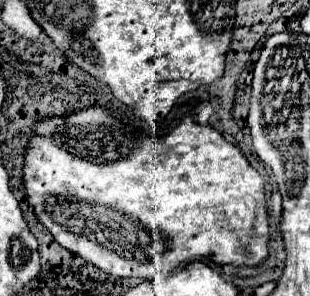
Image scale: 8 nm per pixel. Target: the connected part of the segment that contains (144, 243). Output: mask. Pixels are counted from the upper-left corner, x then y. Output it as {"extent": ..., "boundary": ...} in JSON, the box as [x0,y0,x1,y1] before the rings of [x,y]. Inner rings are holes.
{"extent":[24,107,270,279],"boundary":[[[90,107],[90,109],[84,109],[84,111],[78,111],[78,113],[72,113],[72,115],[68,115],[68,117],[56,117],[56,119],[40,119],[40,121],[38,121],[38,123],[36,123],[36,133],[34,133],[34,135],[32,135],[32,137],[30,137],[30,145],[28,145],[28,153],[26,153],[26,163],[24,163],[24,185],[26,185],[26,191],[28,191],[28,201],[30,201],[30,205],[32,205],[32,209],[34,209],[34,213],[36,213],[36,217],[38,217],[38,219],[40,219],[40,221],[42,221],[42,223],[44,223],[44,225],[46,225],[46,229],[48,229],[48,231],[50,231],[50,233],[52,233],[52,237],[54,237],[54,239],[56,239],[56,241],[58,241],[58,243],[60,243],[60,245],[62,245],[62,247],[64,247],[64,249],[68,249],[68,251],[72,251],[72,253],[76,253],[76,255],[80,255],[80,257],[82,257],[82,259],[86,259],[86,261],[90,261],[90,263],[94,263],[94,265],[96,265],[96,267],[100,267],[100,269],[102,269],[102,271],[104,271],[104,273],[110,273],[110,275],[114,275],[114,277],[120,277],[120,279],[124,279],[124,277],[140,277],[140,279],[152,279],[152,275],[160,275],[160,273],[170,273],[170,271],[174,271],[174,269],[176,269],[176,267],[180,267],[180,265],[184,265],[184,263],[192,263],[192,261],[196,261],[196,259],[204,259],[204,261],[210,261],[210,263],[216,263],[216,265],[236,265],[236,267],[240,267],[240,265],[252,265],[252,267],[254,267],[254,265],[262,265],[262,263],[264,263],[264,261],[266,261],[266,259],[268,259],[268,241],[270,241],[270,231],[268,231],[268,213],[266,213],[266,193],[264,193],[264,179],[262,179],[262,175],[260,175],[260,173],[258,173],[258,171],[256,171],[256,169],[254,169],[254,167],[252,167],[252,165],[250,165],[250,163],[248,163],[248,159],[246,159],[246,157],[244,157],[244,153],[242,153],[242,151],[240,151],[240,149],[238,149],[238,147],[234,147],[234,145],[230,145],[230,143],[228,143],[228,141],[226,141],[226,139],[224,139],[224,137],[222,137],[222,135],[220,135],[220,133],[218,133],[218,131],[216,131],[216,129],[212,129],[212,127],[210,127],[210,125],[198,125],[198,123],[196,123],[196,121],[194,121],[194,117],[192,117],[192,115],[186,115],[186,117],[184,117],[184,119],[182,119],[182,123],[180,123],[180,125],[178,125],[178,127],[176,127],[176,129],[174,129],[174,131],[172,131],[172,133],[168,133],[168,135],[166,135],[166,137],[162,137],[162,139],[160,139],[160,143],[158,143],[158,145],[144,145],[144,143],[146,143],[146,141],[144,141],[144,139],[142,139],[142,137],[138,137],[138,135],[136,135],[136,133],[134,133],[134,131],[132,131],[132,127],[128,127],[128,125],[124,125],[124,123],[120,123],[120,121],[118,121],[118,119],[116,119],[116,117],[112,117],[112,115],[108,115],[108,113],[106,113],[106,111],[104,111],[104,109],[100,109],[100,107]],[[150,227],[152,227],[152,229],[158,229],[158,231],[160,231],[160,233],[162,233],[162,237],[164,237],[164,239],[162,239],[162,245],[164,245],[164,247],[166,247],[166,249],[164,249],[164,251],[162,251],[162,249],[160,249],[160,243],[156,243],[156,241],[150,241]]]}

